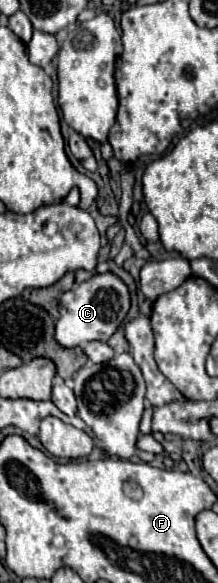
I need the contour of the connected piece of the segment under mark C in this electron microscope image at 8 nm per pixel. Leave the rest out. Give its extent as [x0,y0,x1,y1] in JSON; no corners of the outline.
[56,272,130,348]

